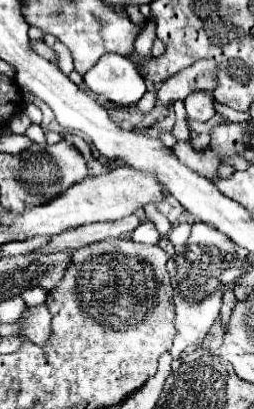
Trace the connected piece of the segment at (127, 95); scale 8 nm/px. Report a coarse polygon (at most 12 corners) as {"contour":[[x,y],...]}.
{"contour":[[108,53],[84,73],[86,87],[116,105],[146,93],[136,63]]}

